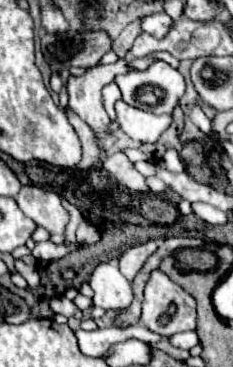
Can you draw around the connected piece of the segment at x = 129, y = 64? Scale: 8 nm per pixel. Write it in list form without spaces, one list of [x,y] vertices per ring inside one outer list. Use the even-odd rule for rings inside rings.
[[[140,57],[140,59],[132,59],[132,61],[118,59],[118,61],[112,63],[112,65],[96,65],[96,67],[90,67],[88,73],[82,75],[82,77],[70,77],[70,79],[68,79],[70,107],[72,107],[72,111],[74,111],[80,119],[84,119],[84,121],[94,129],[96,141],[98,141],[98,149],[100,149],[100,151],[106,151],[106,149],[110,149],[110,147],[116,143],[116,137],[108,131],[110,117],[108,117],[108,113],[104,111],[104,105],[102,105],[102,95],[100,95],[102,87],[108,85],[116,75],[128,73],[128,71],[142,71],[142,69],[150,67],[154,61],[158,61],[158,59],[156,59],[156,57]]]

